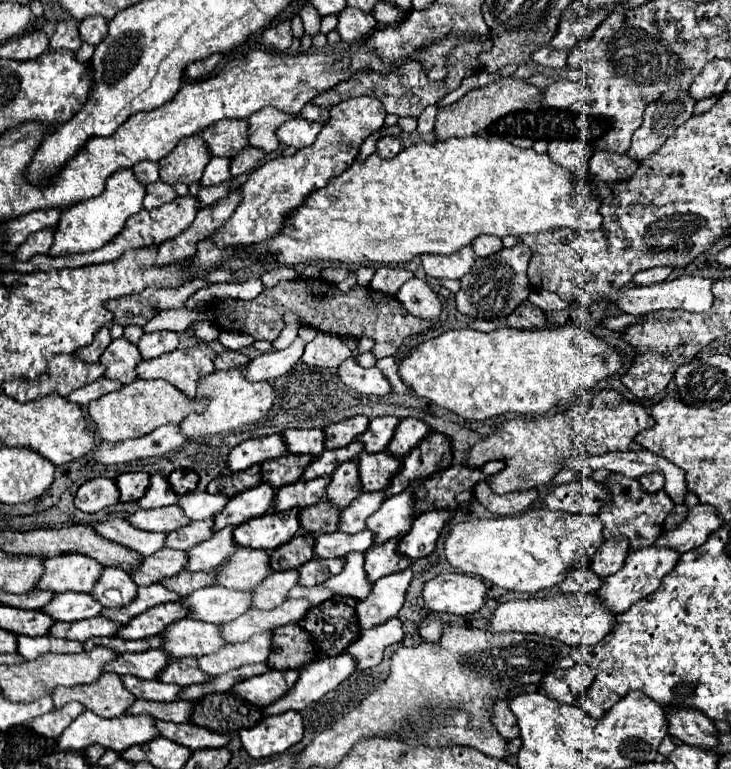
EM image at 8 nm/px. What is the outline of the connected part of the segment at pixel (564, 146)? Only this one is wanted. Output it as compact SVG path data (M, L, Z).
M552 140L548 146L548 156L554 156L554 160L564 168L588 172L592 148L582 140Z

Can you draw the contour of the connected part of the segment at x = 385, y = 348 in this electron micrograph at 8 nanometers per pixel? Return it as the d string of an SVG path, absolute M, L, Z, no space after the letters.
M314 278L282 280L274 288L264 288L264 292L254 300L228 298L208 306L208 312L212 312L210 320L222 330L244 332L244 334L250 334L254 340L270 340L270 342L278 338L282 332L286 312L294 312L298 314L298 320L302 326L310 326L324 334L332 334L340 338L356 338L356 340L372 338L374 340L372 354L376 358L396 356L400 344L408 336L424 332L434 326L430 324L430 320L418 320L416 316L410 316L410 312L406 312L394 296L374 292L370 286L354 286L348 292L342 292L336 288L336 284L326 280L314 280Z

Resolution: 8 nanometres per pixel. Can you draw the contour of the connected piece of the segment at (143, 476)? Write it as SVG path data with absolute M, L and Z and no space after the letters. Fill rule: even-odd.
M146 472L120 474L116 478L116 484L120 490L122 502L138 502L146 494L146 488L150 486L150 474L146 474Z

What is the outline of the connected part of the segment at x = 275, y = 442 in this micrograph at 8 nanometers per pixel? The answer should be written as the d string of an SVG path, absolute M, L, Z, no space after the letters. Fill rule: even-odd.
M282 434L262 436L262 438L254 438L238 444L228 456L228 466L230 470L238 472L254 464L262 464L266 460L278 458L282 454L286 454L286 442L282 440Z

